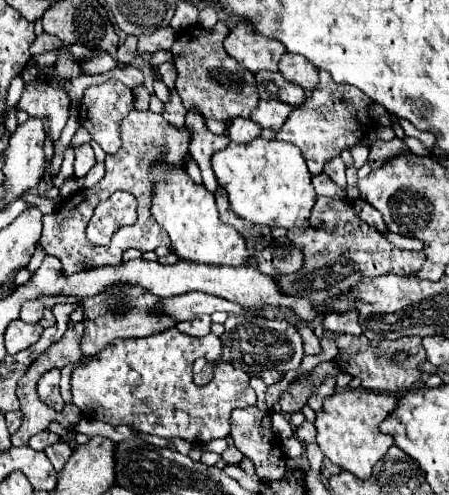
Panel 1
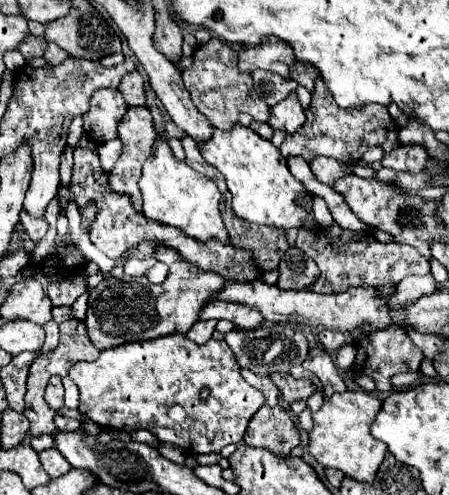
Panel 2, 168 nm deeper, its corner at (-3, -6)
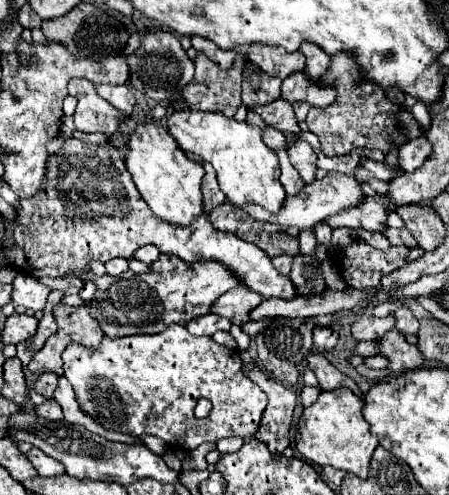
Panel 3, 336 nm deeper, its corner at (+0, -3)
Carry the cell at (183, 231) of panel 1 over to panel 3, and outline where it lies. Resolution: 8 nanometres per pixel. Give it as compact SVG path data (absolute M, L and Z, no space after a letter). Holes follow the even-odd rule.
M153 122L137 124L129 134L127 146L129 152L125 156L125 166L131 172L133 182L141 192L143 200L149 204L157 218L173 224L189 224L191 220L203 214L203 166L191 160L181 148L177 148L177 144L173 144L173 138L165 132L163 126L157 126Z

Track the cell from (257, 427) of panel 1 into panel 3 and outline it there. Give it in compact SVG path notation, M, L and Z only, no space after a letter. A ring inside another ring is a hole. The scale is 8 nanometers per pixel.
M243 364L243 372L253 382L257 382L257 386L269 398L269 406L265 408L261 428L255 438L265 442L271 452L281 454L289 446L289 428L291 428L291 418L293 418L297 396L291 388L265 376L257 364L253 364L253 366Z

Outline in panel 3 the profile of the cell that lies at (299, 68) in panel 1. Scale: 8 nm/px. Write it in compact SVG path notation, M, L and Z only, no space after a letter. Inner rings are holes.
M309 42L301 44L301 52L303 52L305 58L307 58L305 74L307 74L309 78L313 78L313 80L319 80L319 78L327 72L327 68L329 68L329 62L331 62L329 54L323 52L317 44L309 44Z

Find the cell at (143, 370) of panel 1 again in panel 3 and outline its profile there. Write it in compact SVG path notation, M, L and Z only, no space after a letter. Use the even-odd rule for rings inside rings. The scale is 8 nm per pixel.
M171 324L165 332L153 336L103 336L97 350L85 348L79 342L71 342L63 352L65 378L71 382L79 408L85 414L89 414L105 430L115 430L131 436L159 436L167 442L167 446L179 446L179 450L195 450L203 442L217 442L229 436L251 440L259 430L259 422L267 406L267 396L243 374L241 366L243 362L237 350L219 346L213 342L213 338L207 336L193 336L181 324ZM199 398L207 398L213 404L207 418L195 418L193 414Z

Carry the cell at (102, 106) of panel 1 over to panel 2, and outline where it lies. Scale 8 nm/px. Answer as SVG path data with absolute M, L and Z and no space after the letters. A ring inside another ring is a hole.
M100 89L90 99L90 109L84 113L84 131L98 145L112 141L118 137L118 121L128 111L128 103L124 101L118 89Z

